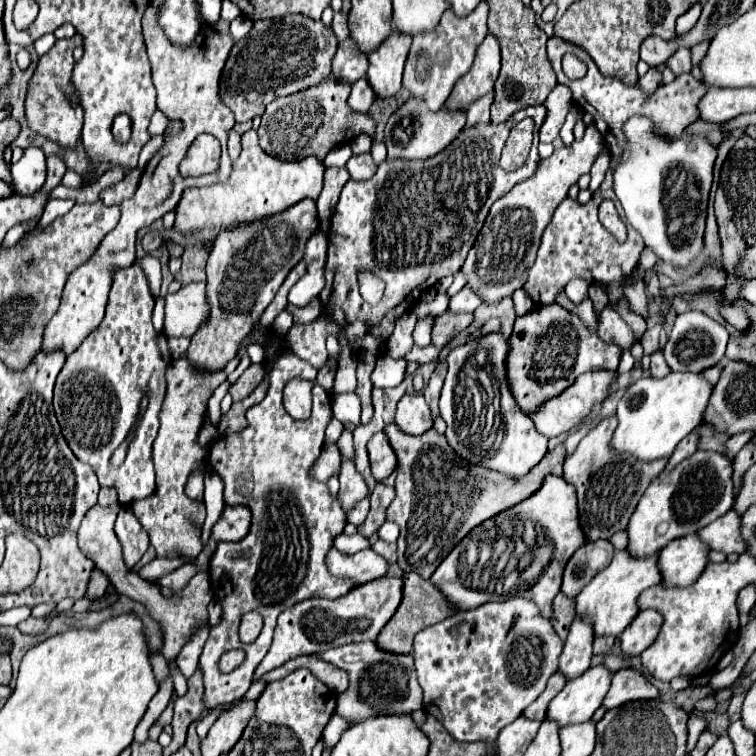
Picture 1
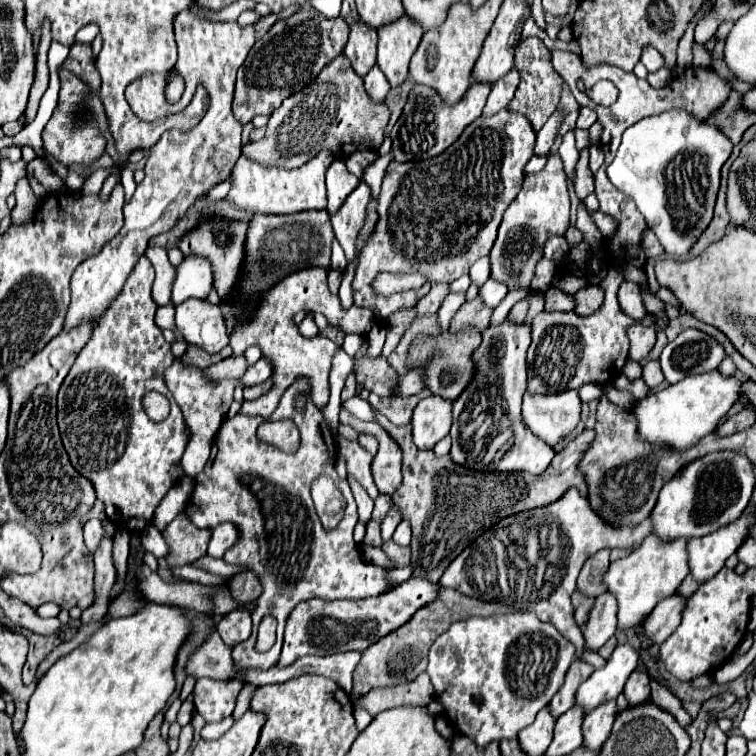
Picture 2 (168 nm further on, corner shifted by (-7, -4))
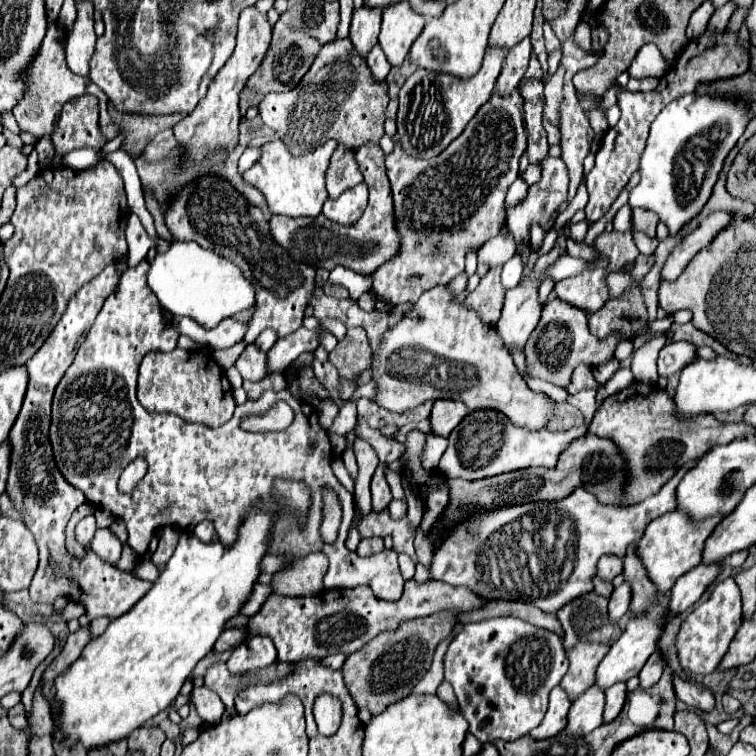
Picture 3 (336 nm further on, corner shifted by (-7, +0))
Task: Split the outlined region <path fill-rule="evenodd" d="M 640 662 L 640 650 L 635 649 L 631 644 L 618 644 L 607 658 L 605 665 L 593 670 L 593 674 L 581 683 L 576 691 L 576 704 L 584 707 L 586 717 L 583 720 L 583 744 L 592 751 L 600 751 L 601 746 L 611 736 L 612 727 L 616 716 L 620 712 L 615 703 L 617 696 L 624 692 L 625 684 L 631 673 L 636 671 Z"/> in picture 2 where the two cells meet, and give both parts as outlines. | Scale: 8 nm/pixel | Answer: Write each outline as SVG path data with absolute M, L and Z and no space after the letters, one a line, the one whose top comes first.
M628 643L616 645L605 665L594 669L593 674L578 687L576 704L590 712L600 703L616 700L624 692L625 684L639 662L640 650Z
M615 700L600 703L595 709L586 712L583 720L583 744L592 751L600 751L601 746L611 736L616 716L620 712Z

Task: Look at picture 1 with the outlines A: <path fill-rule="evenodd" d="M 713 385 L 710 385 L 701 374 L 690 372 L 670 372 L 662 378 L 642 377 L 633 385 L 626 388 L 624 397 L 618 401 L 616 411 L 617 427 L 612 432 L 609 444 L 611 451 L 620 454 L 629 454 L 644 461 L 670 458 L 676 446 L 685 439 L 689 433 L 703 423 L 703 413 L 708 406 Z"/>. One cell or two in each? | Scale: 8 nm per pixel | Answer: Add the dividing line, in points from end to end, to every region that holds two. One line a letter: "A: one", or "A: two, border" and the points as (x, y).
A: one

